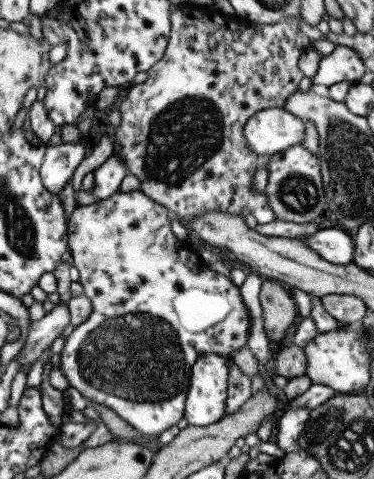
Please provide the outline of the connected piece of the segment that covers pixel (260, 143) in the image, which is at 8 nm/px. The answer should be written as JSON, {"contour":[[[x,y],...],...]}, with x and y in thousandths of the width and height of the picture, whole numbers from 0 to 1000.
{"contour":[[[757,223],[706,228],[655,255],[650,282],[660,290],[660,307],[698,330],[711,330],[807,301],[816,253]]]}

